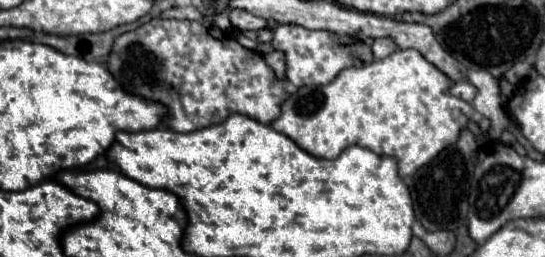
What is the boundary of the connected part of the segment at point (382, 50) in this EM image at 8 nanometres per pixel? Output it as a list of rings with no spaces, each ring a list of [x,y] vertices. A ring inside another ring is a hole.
[[[376,38],[372,44],[372,52],[376,58],[386,58],[388,54],[392,54],[396,50],[396,42],[392,38]]]

